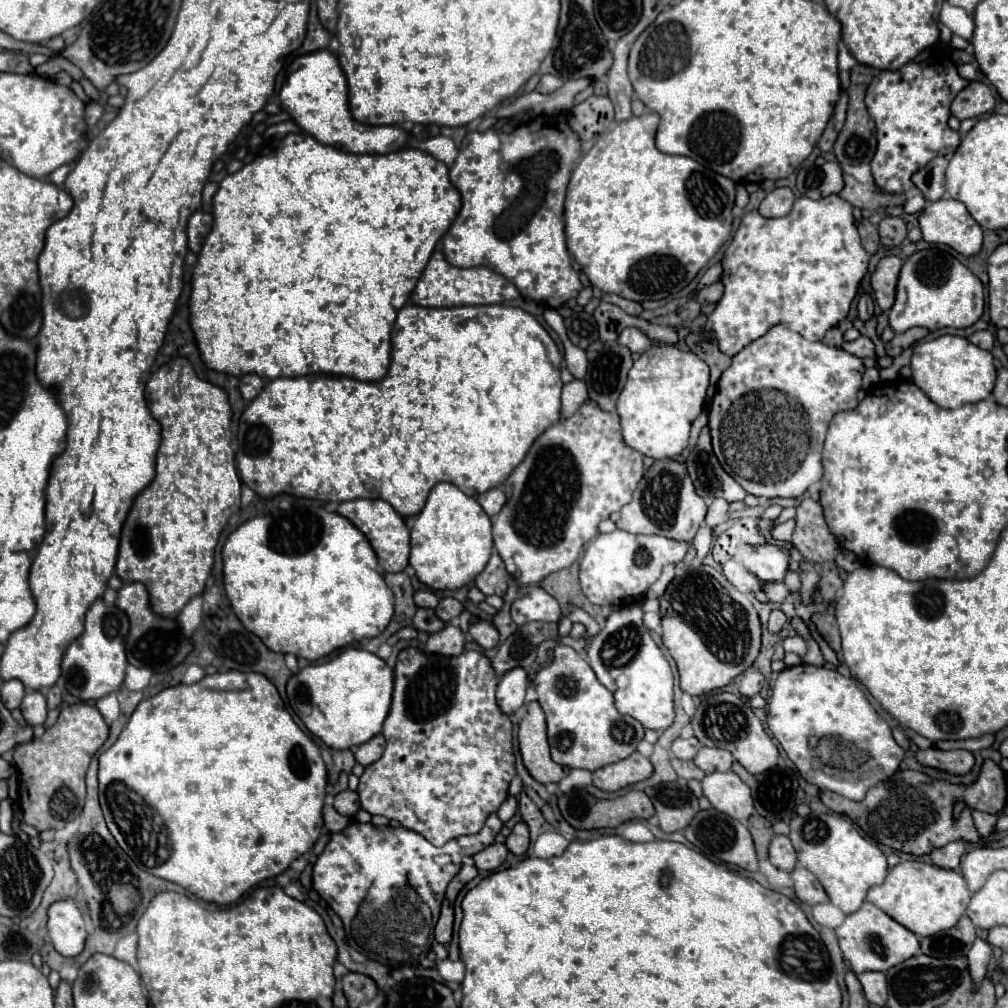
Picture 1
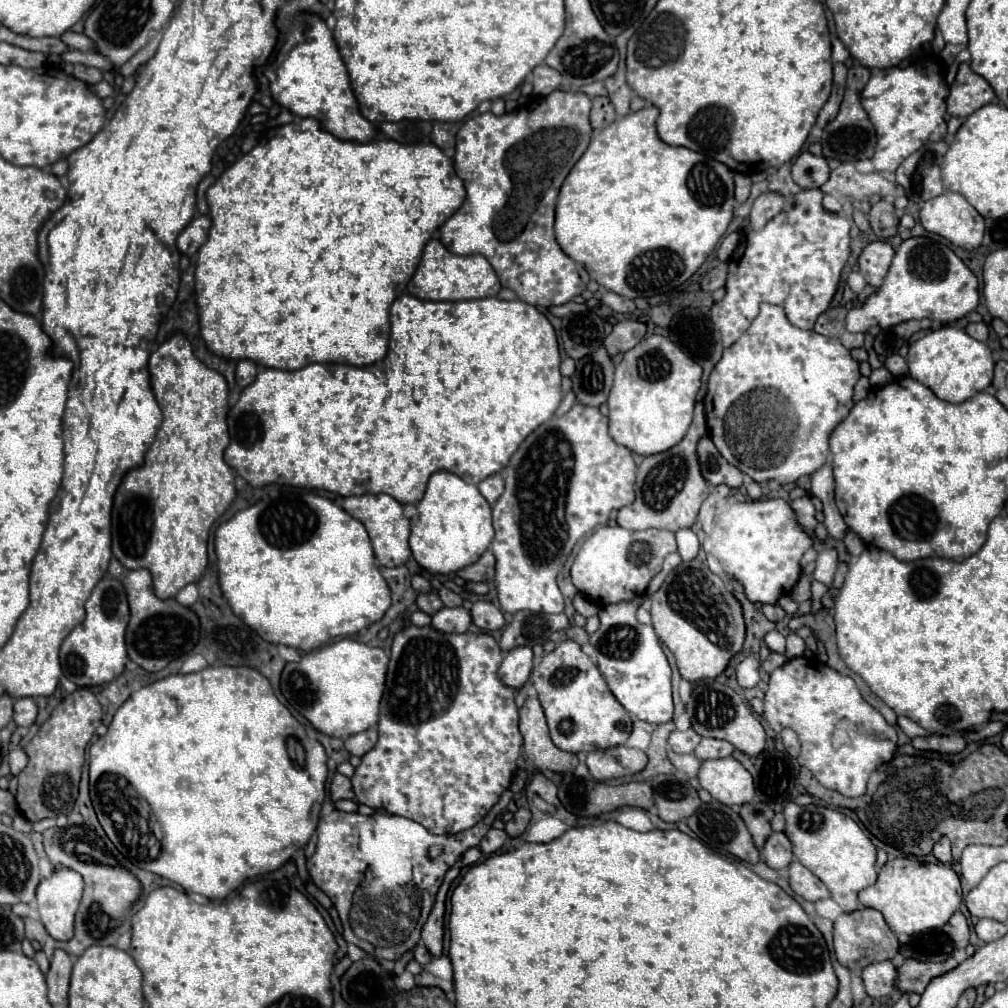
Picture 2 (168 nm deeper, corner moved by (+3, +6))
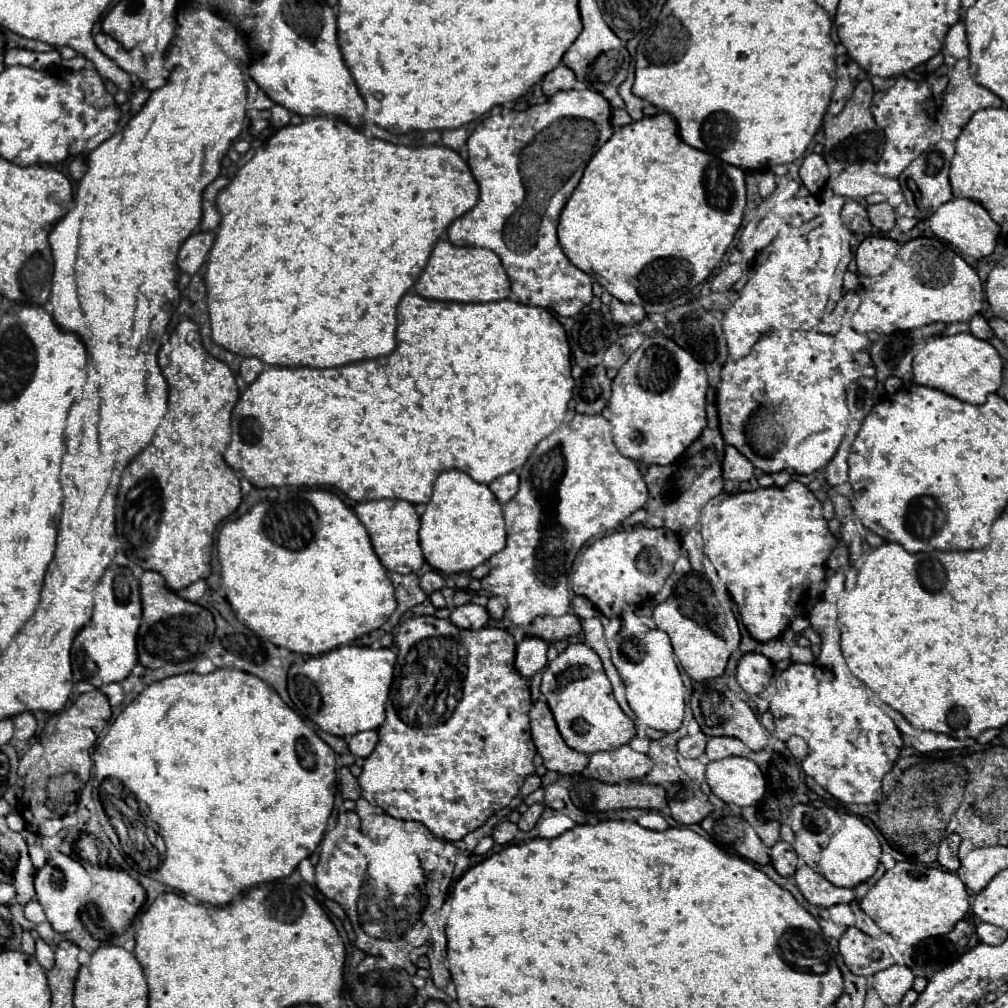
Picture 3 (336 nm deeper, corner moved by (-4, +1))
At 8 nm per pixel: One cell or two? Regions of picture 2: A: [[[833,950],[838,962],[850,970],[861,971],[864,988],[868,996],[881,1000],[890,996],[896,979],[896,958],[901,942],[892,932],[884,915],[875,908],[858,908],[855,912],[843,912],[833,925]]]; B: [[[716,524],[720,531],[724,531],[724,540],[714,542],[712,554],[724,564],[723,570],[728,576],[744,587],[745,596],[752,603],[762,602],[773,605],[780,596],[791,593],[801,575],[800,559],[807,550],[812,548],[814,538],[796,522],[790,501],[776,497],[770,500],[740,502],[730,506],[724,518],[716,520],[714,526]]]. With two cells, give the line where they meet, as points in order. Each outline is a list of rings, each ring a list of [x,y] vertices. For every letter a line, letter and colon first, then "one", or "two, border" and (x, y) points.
A: two, border (895, 962), (892, 960), (873, 961), (861, 971)
B: one

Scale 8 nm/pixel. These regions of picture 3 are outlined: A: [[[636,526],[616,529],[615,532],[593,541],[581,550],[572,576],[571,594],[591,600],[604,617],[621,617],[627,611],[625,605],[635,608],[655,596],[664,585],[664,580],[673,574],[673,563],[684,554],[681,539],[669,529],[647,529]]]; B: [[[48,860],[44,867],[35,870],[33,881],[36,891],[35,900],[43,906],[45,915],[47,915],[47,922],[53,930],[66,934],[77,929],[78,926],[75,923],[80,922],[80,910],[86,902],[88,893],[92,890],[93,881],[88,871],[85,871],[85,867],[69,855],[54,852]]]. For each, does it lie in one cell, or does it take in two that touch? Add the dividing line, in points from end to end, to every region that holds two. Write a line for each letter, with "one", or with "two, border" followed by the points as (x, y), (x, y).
A: one
B: one

